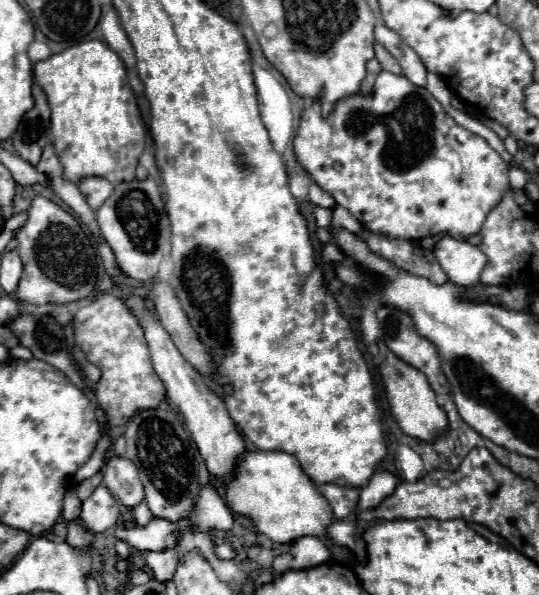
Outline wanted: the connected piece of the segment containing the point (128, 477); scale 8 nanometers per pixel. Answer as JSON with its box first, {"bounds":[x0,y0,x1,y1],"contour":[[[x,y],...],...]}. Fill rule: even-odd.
{"bounds":[102,456,144,506],"contour":[[[112,456],[102,468],[104,484],[124,506],[136,506],[144,500],[144,488],[138,476],[138,468],[128,458]]]}

